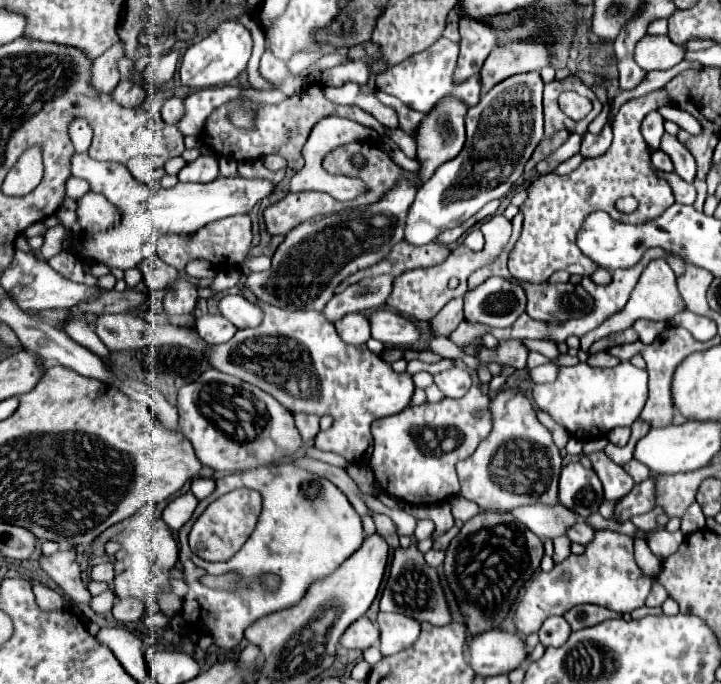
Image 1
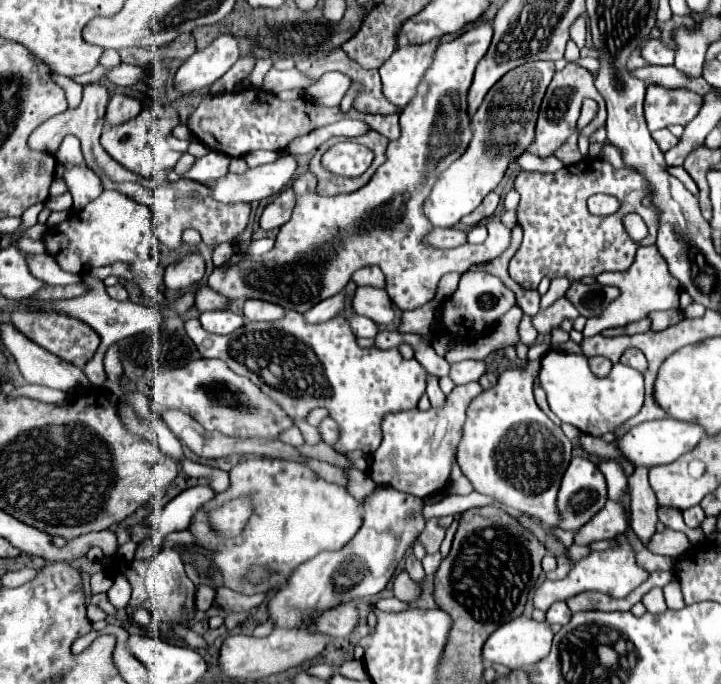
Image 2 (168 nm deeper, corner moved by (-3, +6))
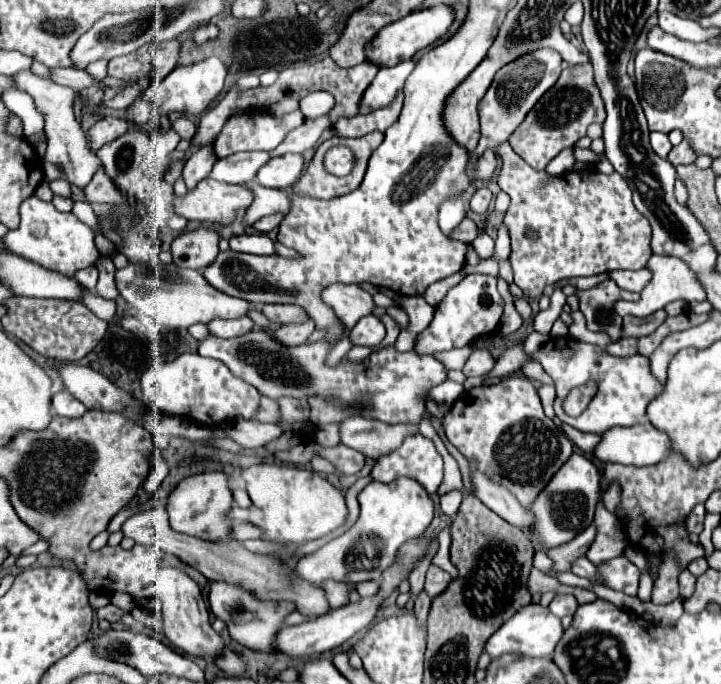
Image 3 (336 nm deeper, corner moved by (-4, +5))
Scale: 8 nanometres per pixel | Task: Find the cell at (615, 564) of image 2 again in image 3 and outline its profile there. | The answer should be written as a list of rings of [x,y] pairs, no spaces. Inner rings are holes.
[[[615,557],[597,565],[599,577],[613,591],[621,591],[625,595],[637,595],[639,587],[639,569],[627,557]]]

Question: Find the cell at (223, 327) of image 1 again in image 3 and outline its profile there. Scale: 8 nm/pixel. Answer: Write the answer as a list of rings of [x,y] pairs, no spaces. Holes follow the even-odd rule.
[[[237,317],[237,319],[213,319],[207,323],[209,333],[217,335],[217,337],[237,337],[241,333],[249,333],[249,329],[253,329],[253,321],[249,317]]]

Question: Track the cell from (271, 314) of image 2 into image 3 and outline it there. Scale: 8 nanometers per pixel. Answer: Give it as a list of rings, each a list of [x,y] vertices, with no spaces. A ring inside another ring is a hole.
[[[259,305],[259,311],[277,325],[285,325],[285,323],[297,323],[297,321],[305,321],[307,313],[297,307],[297,305]]]

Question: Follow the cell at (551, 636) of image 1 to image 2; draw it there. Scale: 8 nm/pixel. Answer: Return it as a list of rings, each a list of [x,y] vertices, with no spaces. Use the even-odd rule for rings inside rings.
[[[556,602],[546,612],[546,620],[550,624],[560,624],[560,626],[568,624],[570,622],[570,616],[572,616],[572,612],[570,612],[570,608],[568,608],[566,602]]]

